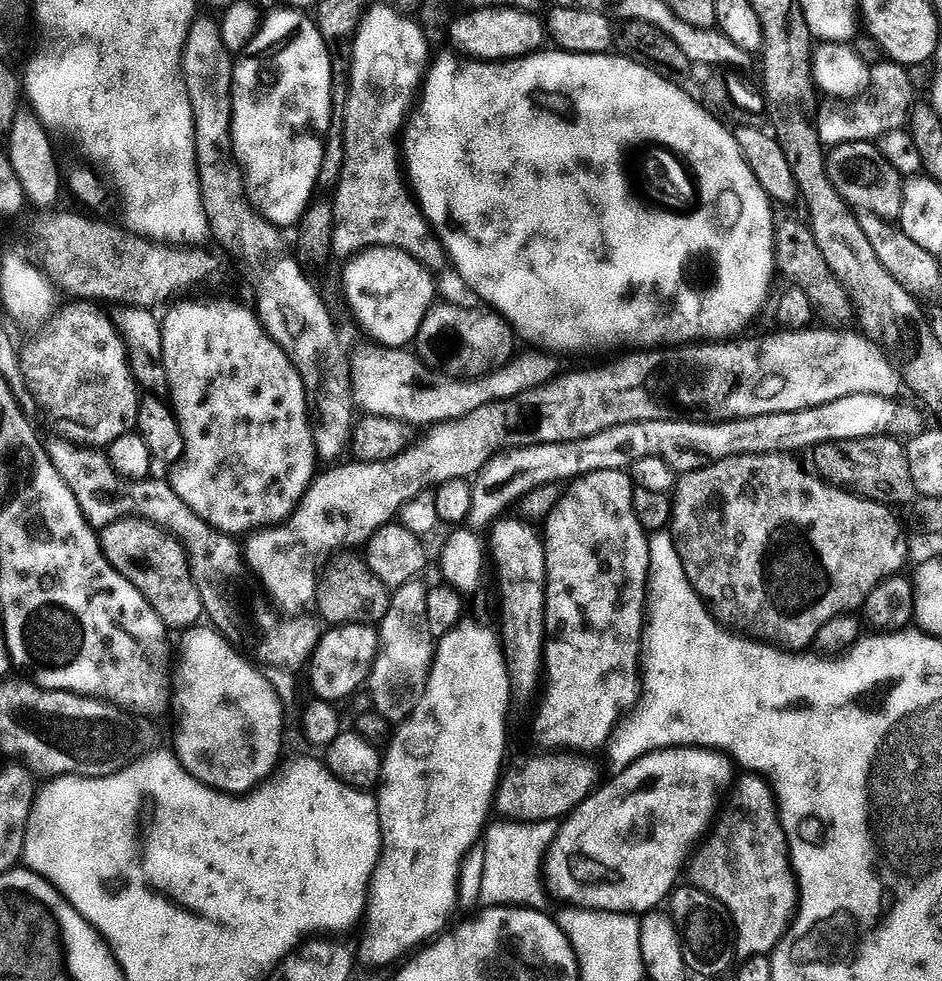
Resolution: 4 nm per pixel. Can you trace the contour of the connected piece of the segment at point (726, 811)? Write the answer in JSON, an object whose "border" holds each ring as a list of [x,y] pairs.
{"border":[[[744,774],[735,781],[730,795],[719,809],[714,827],[699,841],[686,864],[687,883],[702,890],[707,896],[719,900],[734,929],[734,952],[740,958],[768,956],[775,952],[796,915],[800,889],[792,871],[792,857],[788,855],[788,839],[780,825],[780,809],[776,806],[776,793],[772,785],[759,774]]]}

